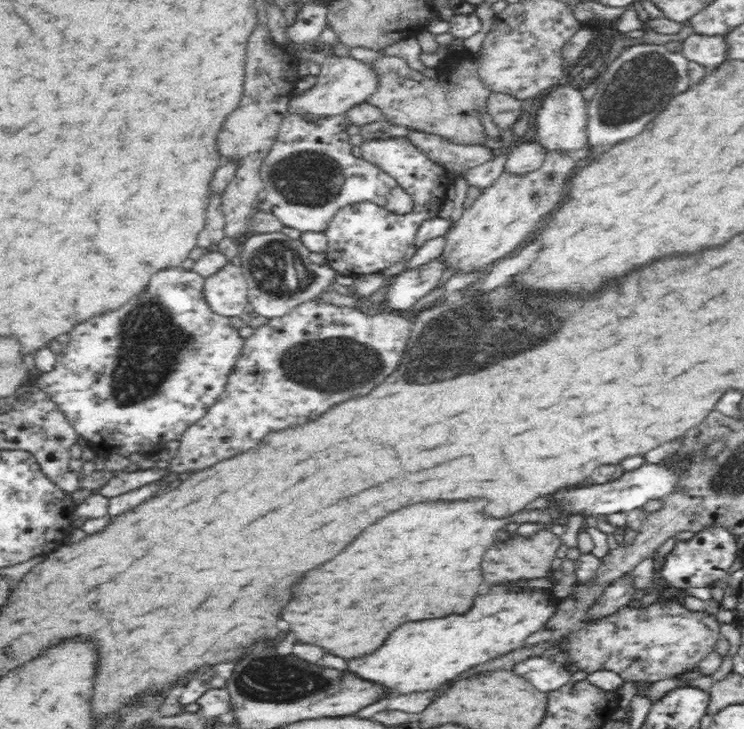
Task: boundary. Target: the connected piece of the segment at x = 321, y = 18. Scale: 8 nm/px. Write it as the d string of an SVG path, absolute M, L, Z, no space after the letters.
M309 3L296 14L296 22L288 28L288 41L313 44L319 38L327 22L326 7L323 3Z

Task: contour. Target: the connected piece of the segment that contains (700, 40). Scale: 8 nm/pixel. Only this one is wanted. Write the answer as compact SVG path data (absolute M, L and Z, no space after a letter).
M690 34L682 43L682 54L705 67L715 68L728 59L727 36L722 34Z

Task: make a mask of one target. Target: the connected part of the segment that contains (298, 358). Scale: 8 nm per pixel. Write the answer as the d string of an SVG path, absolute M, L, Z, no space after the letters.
M317 297L295 306L282 318L270 319L246 338L236 372L228 378L224 392L208 408L207 414L184 432L179 440L180 448L175 451L176 459L167 470L173 474L201 471L216 462L256 448L258 442L274 430L302 424L342 400L368 394L372 386L380 384L396 370L410 336L412 321L391 313L389 309L379 310L370 316L354 307L336 306Z

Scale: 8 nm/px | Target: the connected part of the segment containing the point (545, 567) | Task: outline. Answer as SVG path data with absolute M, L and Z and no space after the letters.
M540 530L530 540L521 540L521 538L513 535L509 541L496 546L496 552L488 552L488 560L484 560L484 572L488 572L488 582L550 577L550 566L556 560L556 552L560 550L560 546L562 546L562 540L552 530Z

